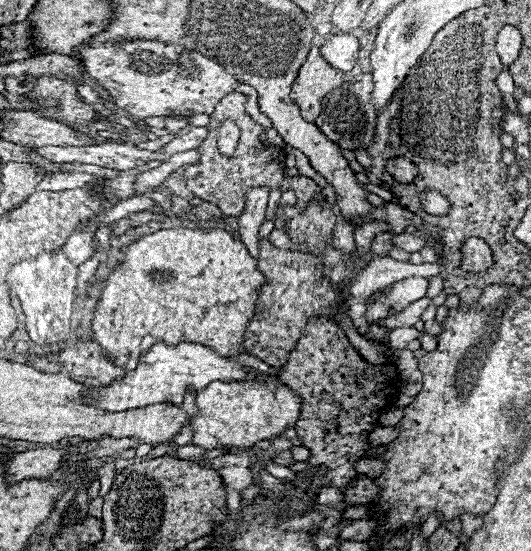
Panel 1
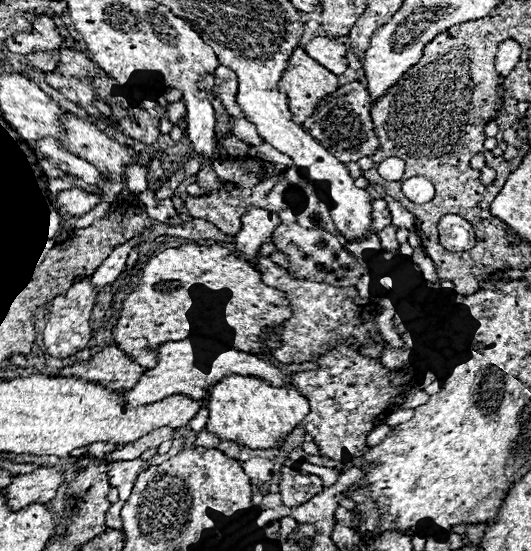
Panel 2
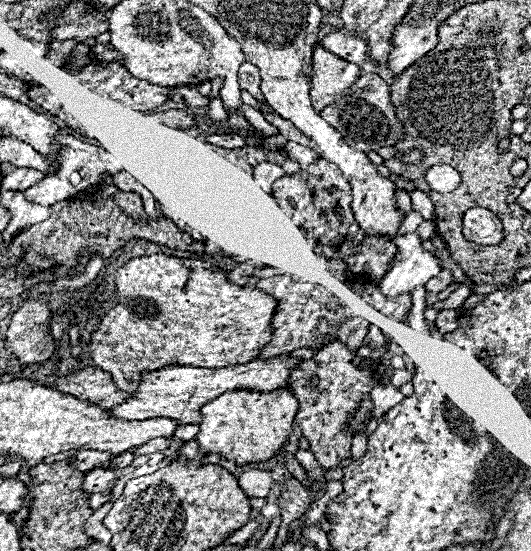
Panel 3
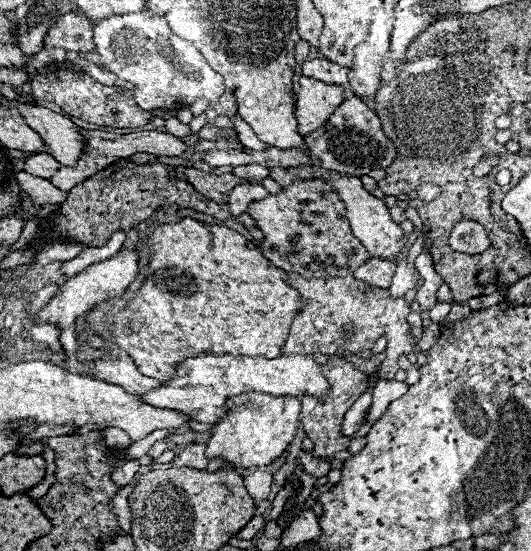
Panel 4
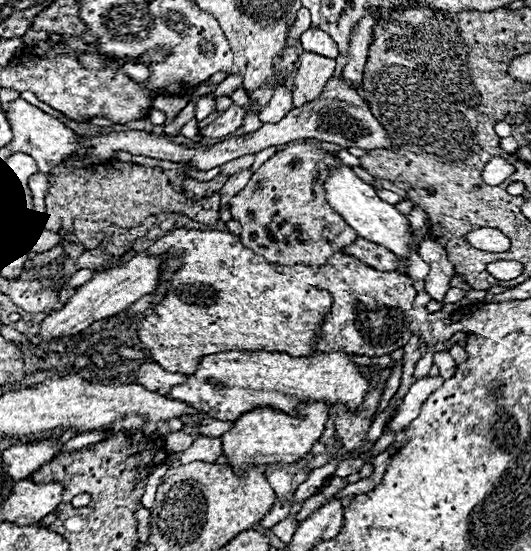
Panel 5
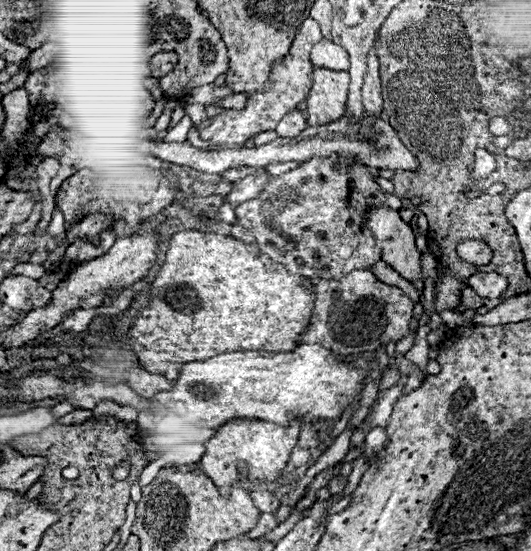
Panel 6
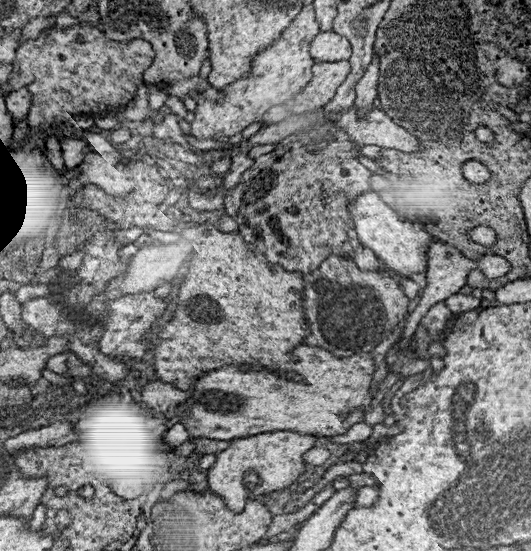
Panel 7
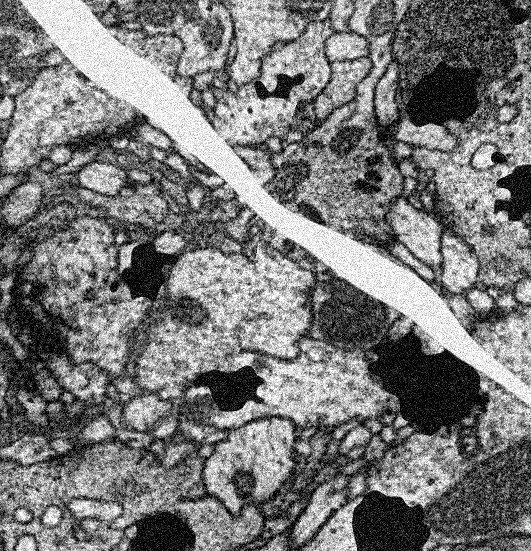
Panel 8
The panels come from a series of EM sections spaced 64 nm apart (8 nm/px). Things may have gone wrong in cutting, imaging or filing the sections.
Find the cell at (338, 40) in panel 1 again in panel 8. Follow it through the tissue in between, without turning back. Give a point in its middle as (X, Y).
(341, 46)

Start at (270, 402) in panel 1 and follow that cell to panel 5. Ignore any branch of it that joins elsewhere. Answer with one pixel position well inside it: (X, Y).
(266, 437)

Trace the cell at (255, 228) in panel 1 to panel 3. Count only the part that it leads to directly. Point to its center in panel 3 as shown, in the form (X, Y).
(263, 176)

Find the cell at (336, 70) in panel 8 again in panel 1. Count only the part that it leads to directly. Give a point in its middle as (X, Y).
(315, 81)

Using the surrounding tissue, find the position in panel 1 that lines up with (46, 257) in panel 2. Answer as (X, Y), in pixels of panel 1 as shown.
(0, 223)

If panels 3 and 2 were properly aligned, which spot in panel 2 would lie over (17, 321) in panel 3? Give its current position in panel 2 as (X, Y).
(57, 321)

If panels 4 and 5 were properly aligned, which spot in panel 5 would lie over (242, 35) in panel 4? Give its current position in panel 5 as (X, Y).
(253, 5)

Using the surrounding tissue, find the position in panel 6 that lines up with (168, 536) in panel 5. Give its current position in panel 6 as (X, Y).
(151, 530)

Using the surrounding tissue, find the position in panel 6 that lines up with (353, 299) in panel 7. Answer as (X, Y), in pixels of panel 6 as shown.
(366, 301)

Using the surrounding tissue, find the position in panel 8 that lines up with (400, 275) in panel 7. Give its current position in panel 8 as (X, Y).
(418, 262)

